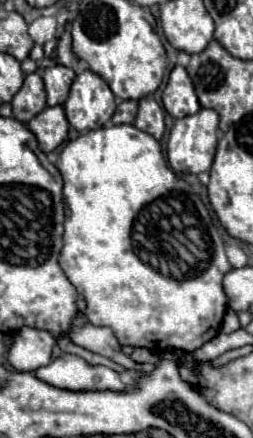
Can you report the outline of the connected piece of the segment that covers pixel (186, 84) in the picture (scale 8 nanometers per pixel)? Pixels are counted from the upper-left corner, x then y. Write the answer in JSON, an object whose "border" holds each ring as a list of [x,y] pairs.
{"border":[[[175,65],[175,69],[171,71],[169,83],[163,91],[163,107],[169,115],[177,119],[199,111],[199,101],[195,97],[193,83],[181,65]]]}

